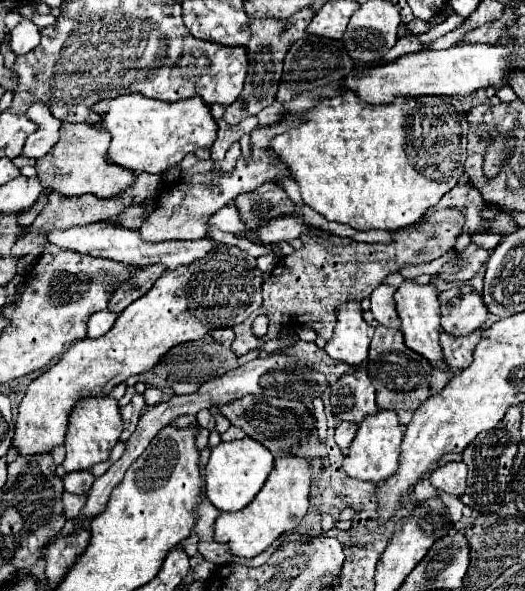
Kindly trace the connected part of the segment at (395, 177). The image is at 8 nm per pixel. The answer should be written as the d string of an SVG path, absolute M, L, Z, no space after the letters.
M354 91L332 99L318 97L312 109L294 113L294 121L298 123L272 137L270 147L288 165L300 185L304 203L328 221L346 223L362 231L392 231L412 225L464 175L466 135L470 129L464 105L456 97L406 97L406 101L394 97L394 101L386 105L370 105L358 99Z

